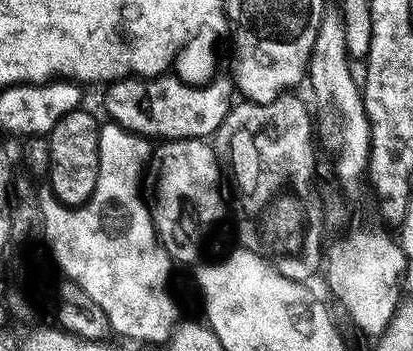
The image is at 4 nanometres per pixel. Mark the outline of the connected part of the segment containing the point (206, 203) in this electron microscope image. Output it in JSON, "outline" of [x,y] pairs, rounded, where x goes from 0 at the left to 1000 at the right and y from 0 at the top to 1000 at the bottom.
{"outline":[[[416,393],[380,419],[378,462],[383,450],[383,533],[373,541],[368,564],[368,607],[373,615],[373,655],[395,707],[412,721],[414,738],[431,746],[482,744],[479,721],[489,712],[489,687],[525,650],[538,632],[538,618],[550,618],[552,575],[538,567],[540,487],[518,439],[516,413],[496,393]]]}

